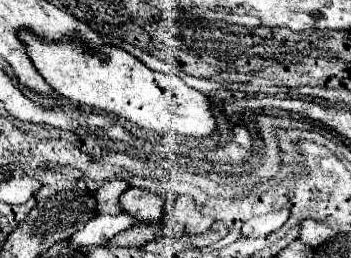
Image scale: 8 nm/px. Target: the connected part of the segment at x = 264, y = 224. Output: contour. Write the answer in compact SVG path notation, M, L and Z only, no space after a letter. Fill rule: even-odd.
M278 209L260 217L254 217L250 221L246 221L246 225L242 227L242 235L244 237L260 237L260 235L268 235L272 231L278 231L284 221L288 219L290 209Z

